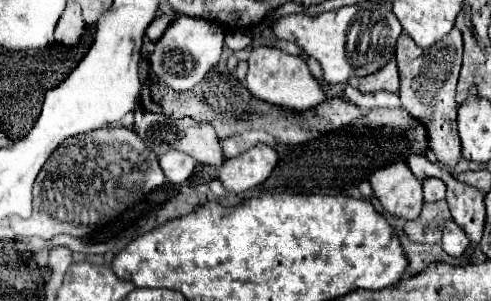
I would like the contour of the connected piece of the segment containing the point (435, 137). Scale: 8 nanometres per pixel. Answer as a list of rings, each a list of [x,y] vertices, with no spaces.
[[[457,27],[451,29],[449,35],[445,35],[439,43],[431,45],[429,49],[421,49],[415,45],[415,41],[401,33],[397,39],[397,67],[401,73],[401,107],[409,111],[411,117],[425,123],[429,131],[429,147],[437,155],[439,161],[455,165],[461,157],[461,139],[457,133],[457,101],[455,101],[455,85],[461,69],[461,55],[463,55],[463,37]]]

